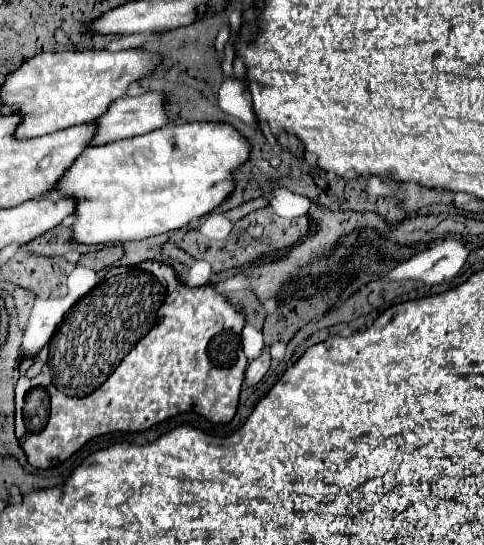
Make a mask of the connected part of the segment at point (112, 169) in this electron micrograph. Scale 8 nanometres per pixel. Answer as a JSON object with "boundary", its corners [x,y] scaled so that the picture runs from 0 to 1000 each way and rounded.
{"boundary":[[[384,224],[347,228],[331,239],[227,261],[215,268],[190,268],[174,275],[174,286],[140,312],[140,323],[112,345],[120,360],[157,360],[161,378],[153,389],[149,426],[153,440],[169,448],[223,448],[298,440],[306,433],[343,429],[388,415],[397,404],[434,393],[450,382],[488,341],[483,316],[517,294],[521,264],[475,228],[463,224]]]}

